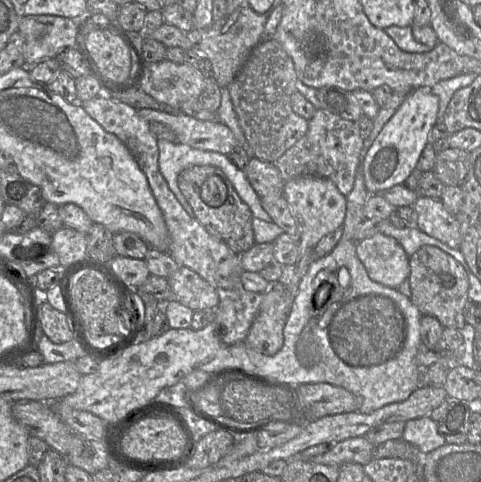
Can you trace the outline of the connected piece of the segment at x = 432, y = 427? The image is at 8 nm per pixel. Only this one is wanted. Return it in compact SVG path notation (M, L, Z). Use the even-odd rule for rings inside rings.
M429 416L406 421L402 439L417 446L422 455L446 444L438 432L437 422Z

